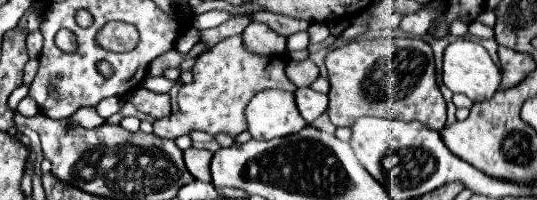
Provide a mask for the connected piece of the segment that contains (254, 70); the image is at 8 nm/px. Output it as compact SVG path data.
M241 36L225 38L201 54L193 68L193 80L193 84L185 84L179 90L179 114L171 114L153 122L153 132L161 138L177 138L191 130L203 130L213 136L219 132L237 136L247 130L245 106L257 92L269 88L281 88L289 92L297 90L297 86L285 76L283 58L247 52L241 44Z

